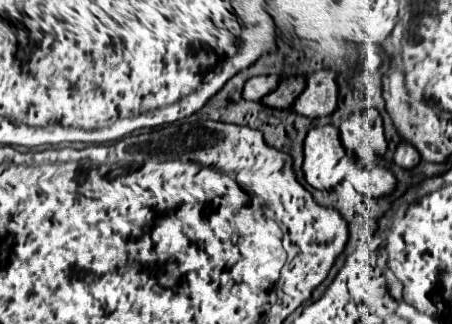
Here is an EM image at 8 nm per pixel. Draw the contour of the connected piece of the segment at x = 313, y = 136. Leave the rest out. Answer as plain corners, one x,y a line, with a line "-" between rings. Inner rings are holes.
331,124
309,130
305,138
303,174
307,184
317,190
333,190
351,170
355,162
339,140
339,130

